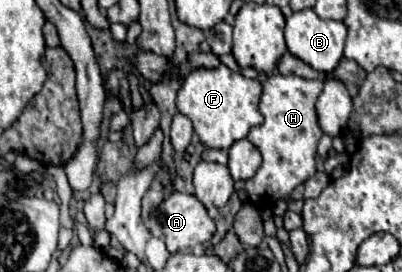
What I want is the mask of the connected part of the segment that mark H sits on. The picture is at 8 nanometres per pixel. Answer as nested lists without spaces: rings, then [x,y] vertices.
[[[273,74],[263,84],[263,94],[259,102],[259,110],[265,116],[261,126],[251,128],[247,140],[255,144],[263,156],[263,164],[253,180],[245,182],[245,190],[249,194],[249,202],[259,210],[271,208],[277,200],[289,200],[291,192],[303,184],[311,174],[315,174],[315,152],[317,142],[323,136],[317,114],[315,102],[323,90],[323,80],[307,80],[295,74],[283,76]]]

